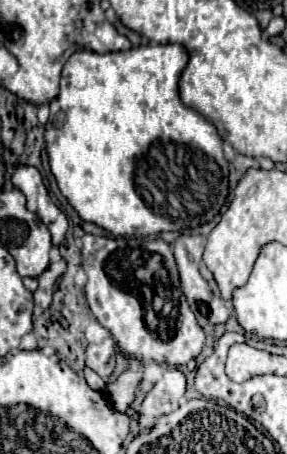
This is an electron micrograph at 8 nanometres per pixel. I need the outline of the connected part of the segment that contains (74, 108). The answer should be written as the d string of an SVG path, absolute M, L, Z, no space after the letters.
M147 45L147 47L131 47L127 51L105 53L105 55L97 55L93 51L77 51L65 63L63 75L61 75L59 97L53 99L49 105L51 115L45 127L45 143L47 143L51 173L55 175L61 193L67 197L67 201L79 213L83 221L95 223L115 237L123 237L123 235L147 237L147 235L159 235L163 231L183 231L185 233L189 229L195 229L199 225L213 221L215 215L219 215L229 195L229 163L223 155L223 139L213 127L213 123L209 123L195 109L185 107L179 97L179 77L187 61L189 61L189 53L185 51L183 45Z

